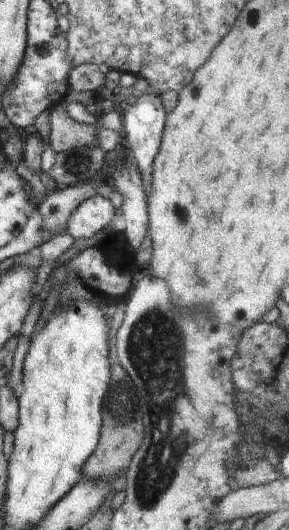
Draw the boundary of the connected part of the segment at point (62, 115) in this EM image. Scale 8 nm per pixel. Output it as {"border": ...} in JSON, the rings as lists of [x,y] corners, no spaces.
{"border":[[[61,103],[49,116],[50,134],[47,146],[51,146],[56,153],[73,147],[100,146],[97,133],[101,126],[75,122],[65,108],[67,104]]]}

